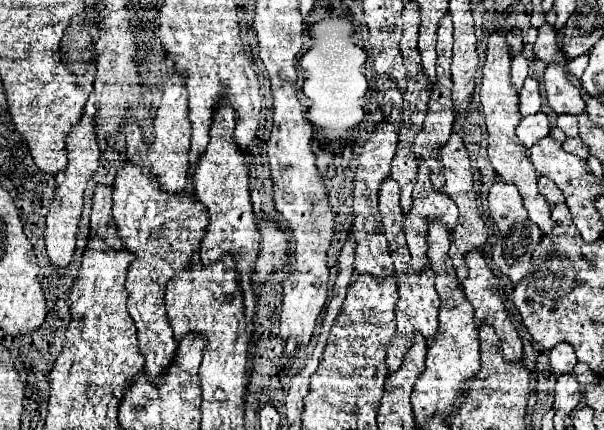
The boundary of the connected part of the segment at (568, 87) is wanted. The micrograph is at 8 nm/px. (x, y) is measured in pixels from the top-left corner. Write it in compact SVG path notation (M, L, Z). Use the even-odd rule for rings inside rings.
M566 62L548 64L544 70L544 86L548 104L556 114L580 114L584 110L584 100L580 96L580 88L572 86L566 74Z

